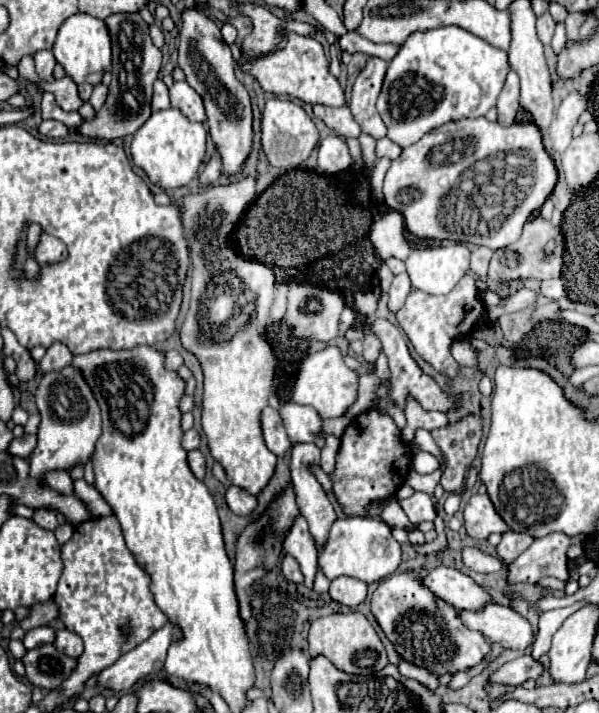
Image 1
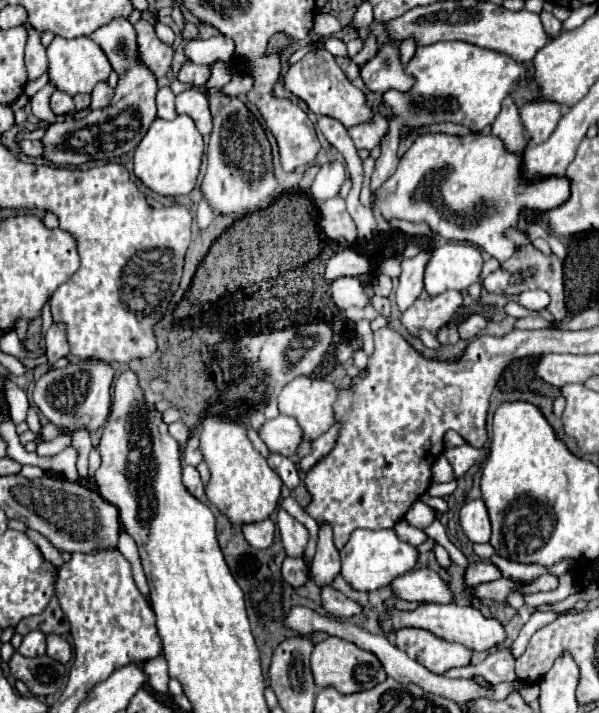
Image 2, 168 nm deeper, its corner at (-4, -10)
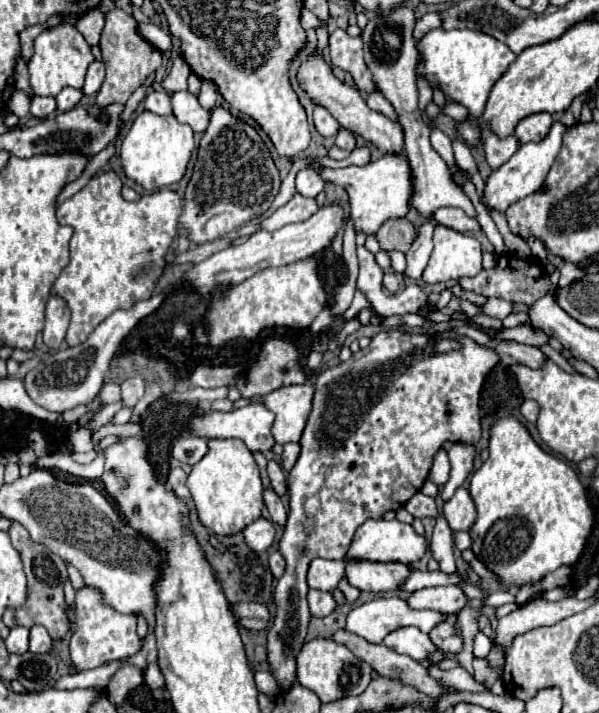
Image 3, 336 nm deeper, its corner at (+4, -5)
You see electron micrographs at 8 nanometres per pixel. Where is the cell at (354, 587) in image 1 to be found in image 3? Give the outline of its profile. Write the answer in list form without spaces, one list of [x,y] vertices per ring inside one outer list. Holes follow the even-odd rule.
[[[309,589],[307,601],[309,601],[311,617],[327,617],[327,615],[337,607],[333,595],[327,593],[327,591],[315,591],[315,589]]]

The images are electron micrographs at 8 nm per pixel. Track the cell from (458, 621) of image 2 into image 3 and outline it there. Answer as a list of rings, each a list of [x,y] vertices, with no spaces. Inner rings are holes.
[[[389,597],[389,599],[373,599],[369,603],[363,603],[359,607],[355,607],[349,615],[347,615],[347,625],[345,631],[355,633],[363,639],[367,639],[369,643],[381,643],[385,639],[385,635],[389,635],[391,631],[399,629],[399,627],[407,627],[407,625],[415,625],[419,627],[423,633],[429,633],[437,623],[441,623],[445,619],[443,613],[439,611],[415,611],[411,607],[407,607],[405,599],[401,597]]]

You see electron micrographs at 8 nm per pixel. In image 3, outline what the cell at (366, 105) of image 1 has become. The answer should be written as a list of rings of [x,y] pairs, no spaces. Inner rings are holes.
[[[341,129],[341,131],[337,133],[337,137],[335,137],[335,145],[337,145],[339,149],[353,151],[353,149],[355,149],[355,135],[353,135],[351,131],[347,131],[347,129]]]

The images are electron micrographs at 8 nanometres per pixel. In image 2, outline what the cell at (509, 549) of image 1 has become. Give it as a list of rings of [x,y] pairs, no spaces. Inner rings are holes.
[[[479,560],[475,564],[469,564],[467,570],[465,570],[465,582],[467,586],[477,586],[477,584],[483,584],[483,582],[493,582],[501,578],[501,570],[489,562],[489,560]]]

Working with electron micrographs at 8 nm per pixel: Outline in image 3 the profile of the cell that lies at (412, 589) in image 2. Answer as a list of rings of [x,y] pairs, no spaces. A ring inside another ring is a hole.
[[[365,559],[345,561],[345,579],[359,591],[397,591],[407,575],[409,569],[403,563],[377,563]]]

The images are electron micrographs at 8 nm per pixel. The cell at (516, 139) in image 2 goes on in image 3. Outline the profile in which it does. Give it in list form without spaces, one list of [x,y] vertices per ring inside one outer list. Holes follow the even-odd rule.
[[[485,129],[483,131],[483,149],[485,149],[485,155],[487,155],[489,167],[499,169],[519,149],[519,141],[515,139],[515,135],[509,135],[507,139],[499,139],[489,129]]]

